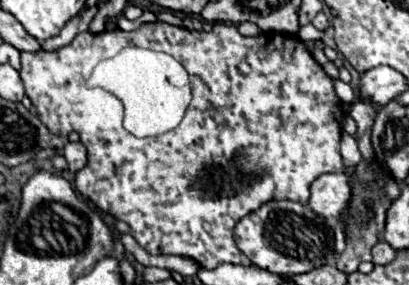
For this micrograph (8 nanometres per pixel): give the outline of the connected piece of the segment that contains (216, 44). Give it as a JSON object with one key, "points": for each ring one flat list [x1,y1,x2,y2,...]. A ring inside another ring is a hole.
{"points":[[166,22,142,24,134,32,124,32,120,28,118,30,104,30,100,34,80,32,80,36,76,36,72,44,68,44,56,52,42,52,42,50,40,52,22,52,22,66,18,72,20,72,20,78,24,82,24,90,26,90,28,98,32,100,32,104,38,110,38,118,42,120,42,124,53,134,62,136,68,136,70,132,80,134,80,142,88,150,88,164,76,174,78,192,84,198,92,200,98,210,108,212,118,220,124,220,130,226,130,234,136,238,136,242,150,254,188,256,188,258,194,258,202,268,216,268,218,264,224,264,224,262,242,264,242,262,246,262,244,254,236,248,236,242,232,236,234,226,242,216,246,216,248,212,254,212,256,208,260,208,268,200,292,200,292,202,306,204,308,202,308,188,310,188,312,180,316,180,316,176,326,174,326,172,342,172,344,170,342,156,340,156,340,134,342,134,340,120,344,118,344,112,342,112,340,100,334,92,332,78,312,58,308,48,298,38,288,36,288,34,266,32,266,34,254,36,254,38,246,38,238,32,238,28,234,24,214,24,214,28,210,32,198,32,198,30,188,30,184,26,172,26],[130,46,160,48,160,52,172,52,172,56,176,56,176,60,180,60,184,64,184,70,188,72,188,82,190,82,190,104,188,104,188,112,186,112,184,120,180,122,180,128,166,132,166,134,160,134,160,136,148,136,148,138,138,138,130,132,124,132,124,126,122,126,124,106,120,104,120,100,116,96,112,96,110,92,104,92,102,88,88,88,86,86,86,78,90,76,92,68,100,60,112,58,112,56,116,56,116,52,120,52,120,48,130,48]]}

